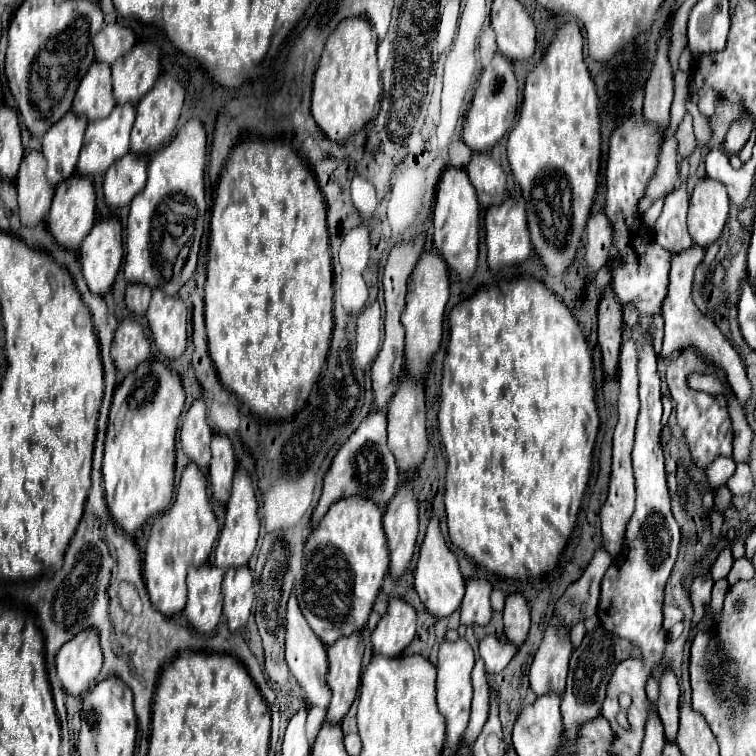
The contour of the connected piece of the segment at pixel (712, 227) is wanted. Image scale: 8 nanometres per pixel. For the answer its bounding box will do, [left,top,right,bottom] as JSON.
[687,177,729,249]

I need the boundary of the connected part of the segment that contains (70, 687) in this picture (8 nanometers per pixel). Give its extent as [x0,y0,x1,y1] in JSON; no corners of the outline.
[57,629,103,695]

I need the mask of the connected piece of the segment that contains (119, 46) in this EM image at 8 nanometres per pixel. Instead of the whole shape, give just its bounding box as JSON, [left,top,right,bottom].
[93,25,135,65]

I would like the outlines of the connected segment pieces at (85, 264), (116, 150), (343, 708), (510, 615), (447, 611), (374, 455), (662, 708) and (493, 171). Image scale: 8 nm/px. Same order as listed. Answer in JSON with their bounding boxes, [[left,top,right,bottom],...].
[[79,219,123,295],[77,105,136,177],[325,633,363,725],[503,595,529,647],[415,517,465,617],[311,411,401,531],[657,669,679,743],[465,153,507,207]]

